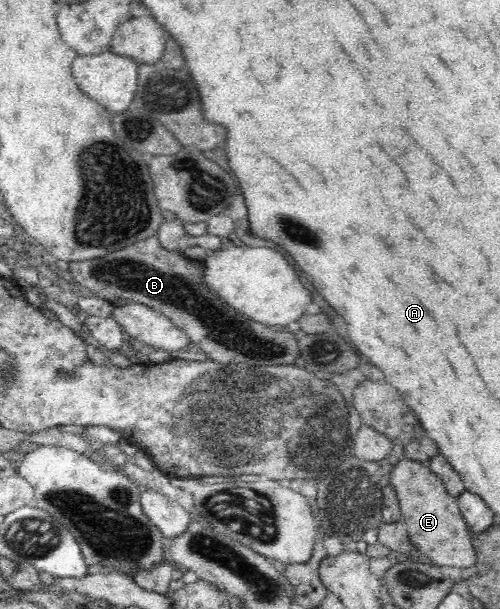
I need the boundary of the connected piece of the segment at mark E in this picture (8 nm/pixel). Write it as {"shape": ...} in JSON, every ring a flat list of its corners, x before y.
{"shape":[[408,457,400,459,391,472,390,485,394,488,399,500,402,521,407,526,407,533,411,543,421,553,426,554,430,563,440,567,460,568,461,570,475,565,476,551,471,543,473,536,461,516,457,499,452,498,442,479,429,468,427,463]]}

